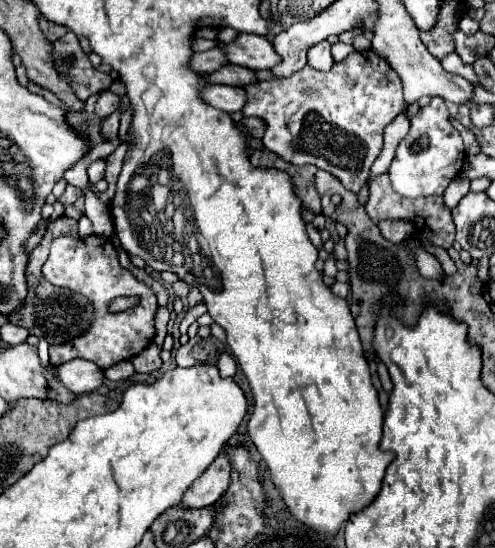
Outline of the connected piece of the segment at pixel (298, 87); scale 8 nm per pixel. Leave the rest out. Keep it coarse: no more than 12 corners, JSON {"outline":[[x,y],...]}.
{"outline":[[370,50],[244,86],[266,150],[352,192],[406,110]]}

